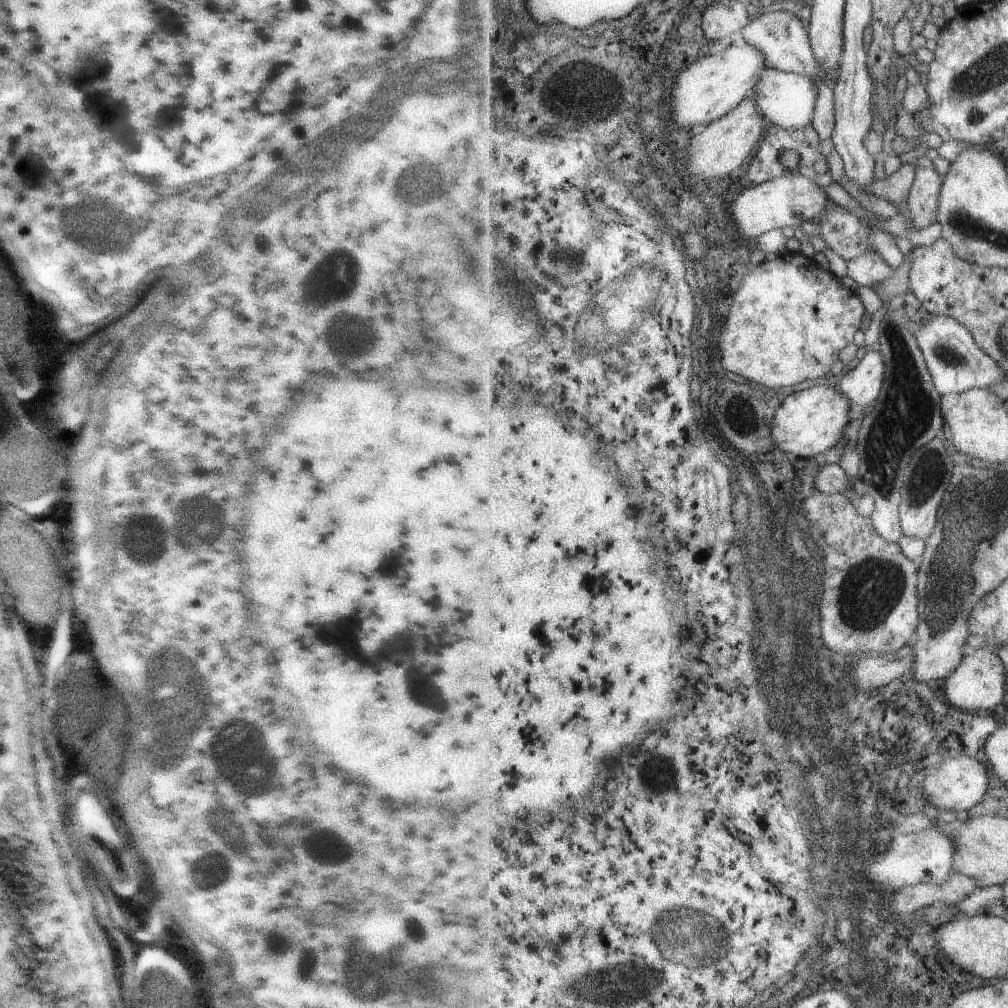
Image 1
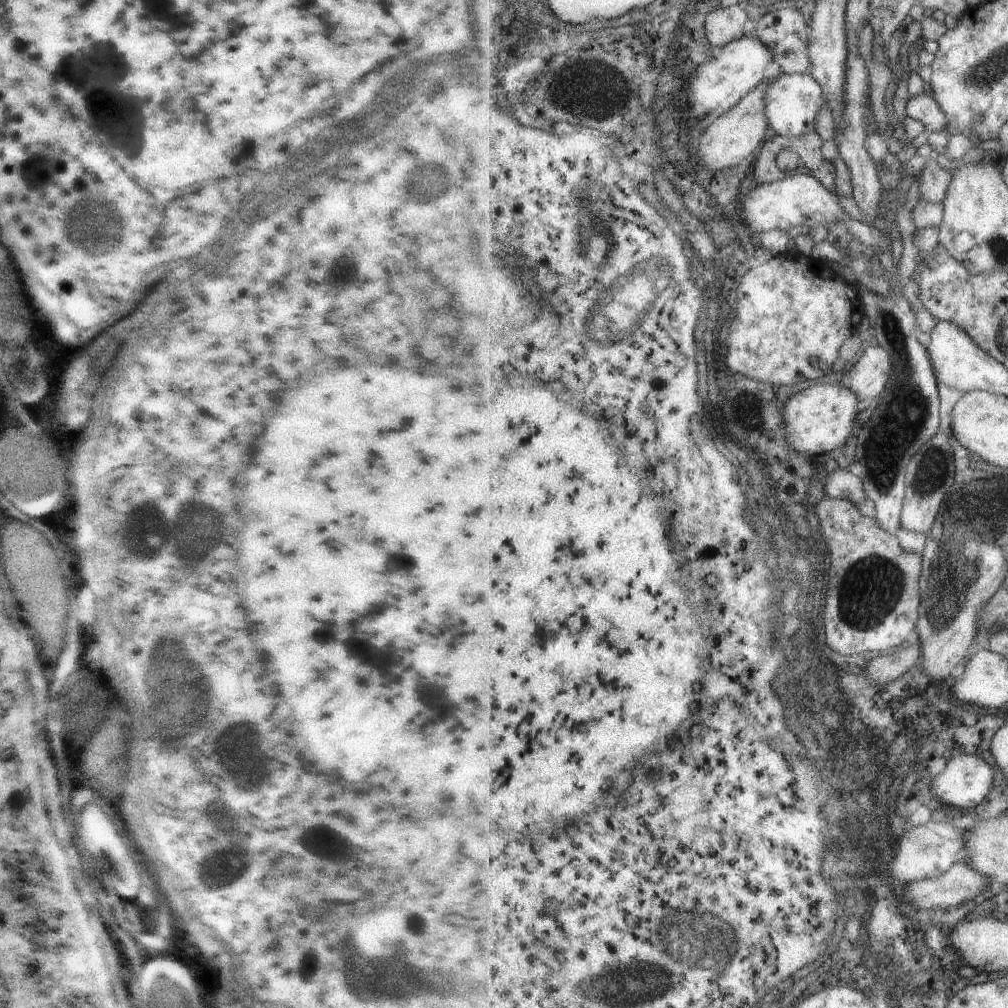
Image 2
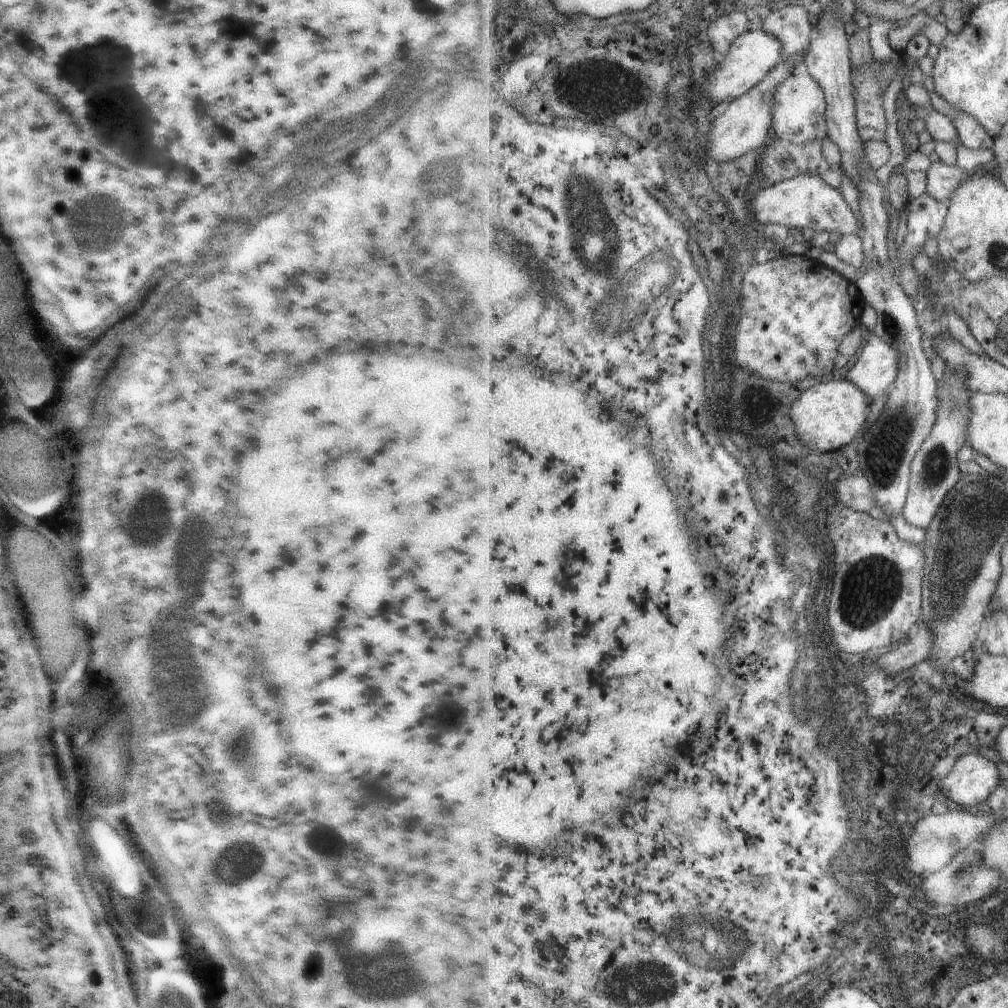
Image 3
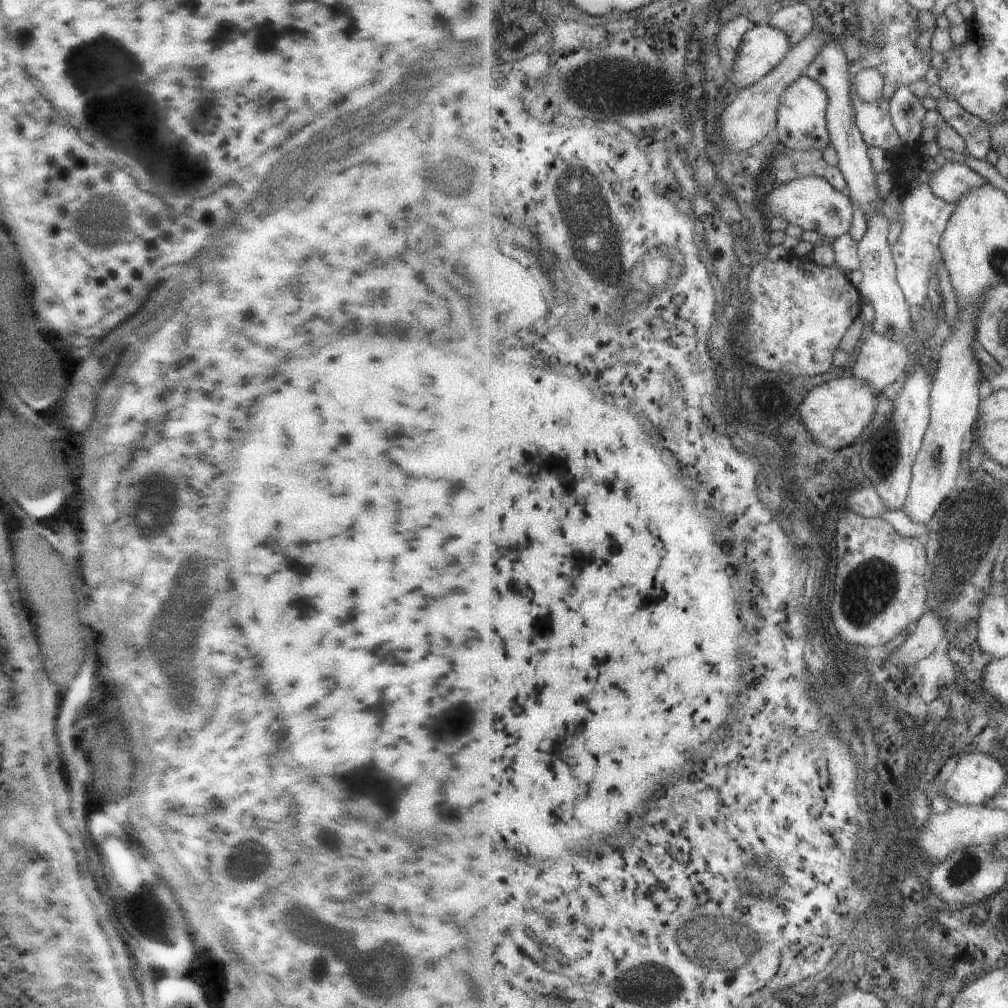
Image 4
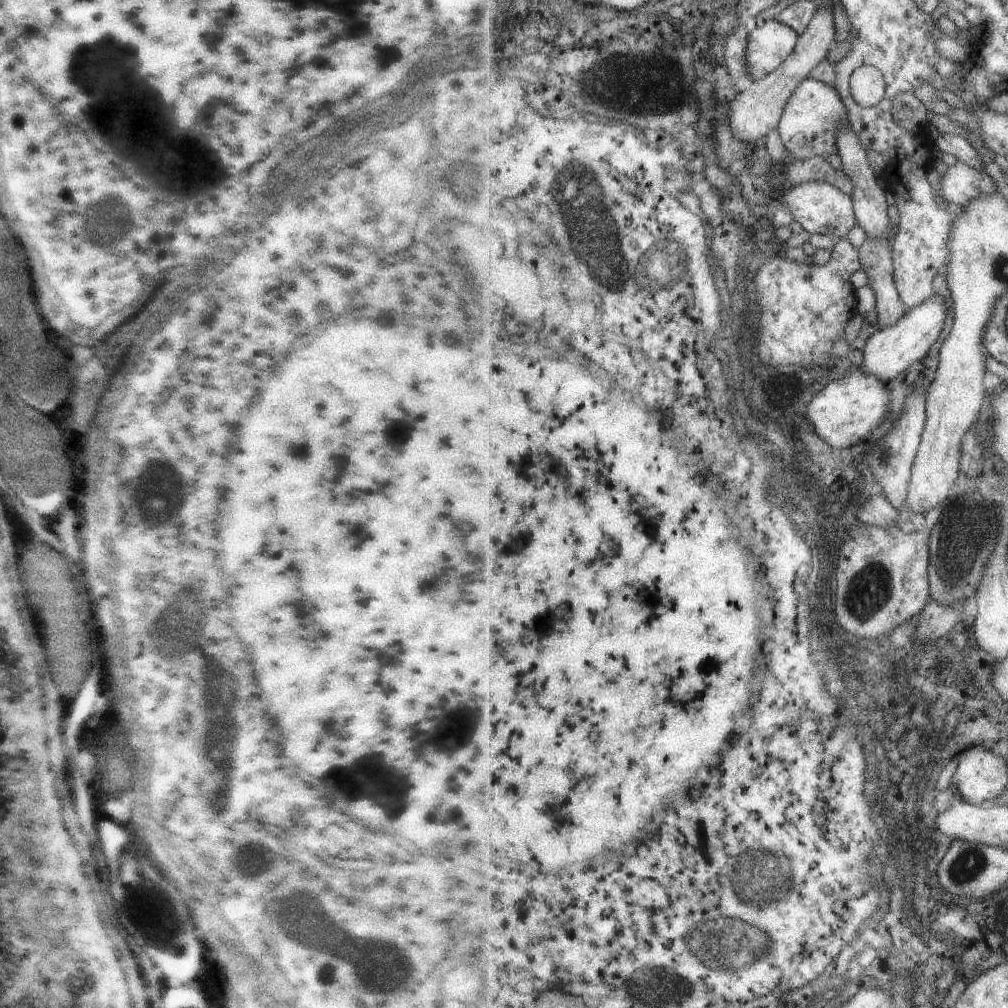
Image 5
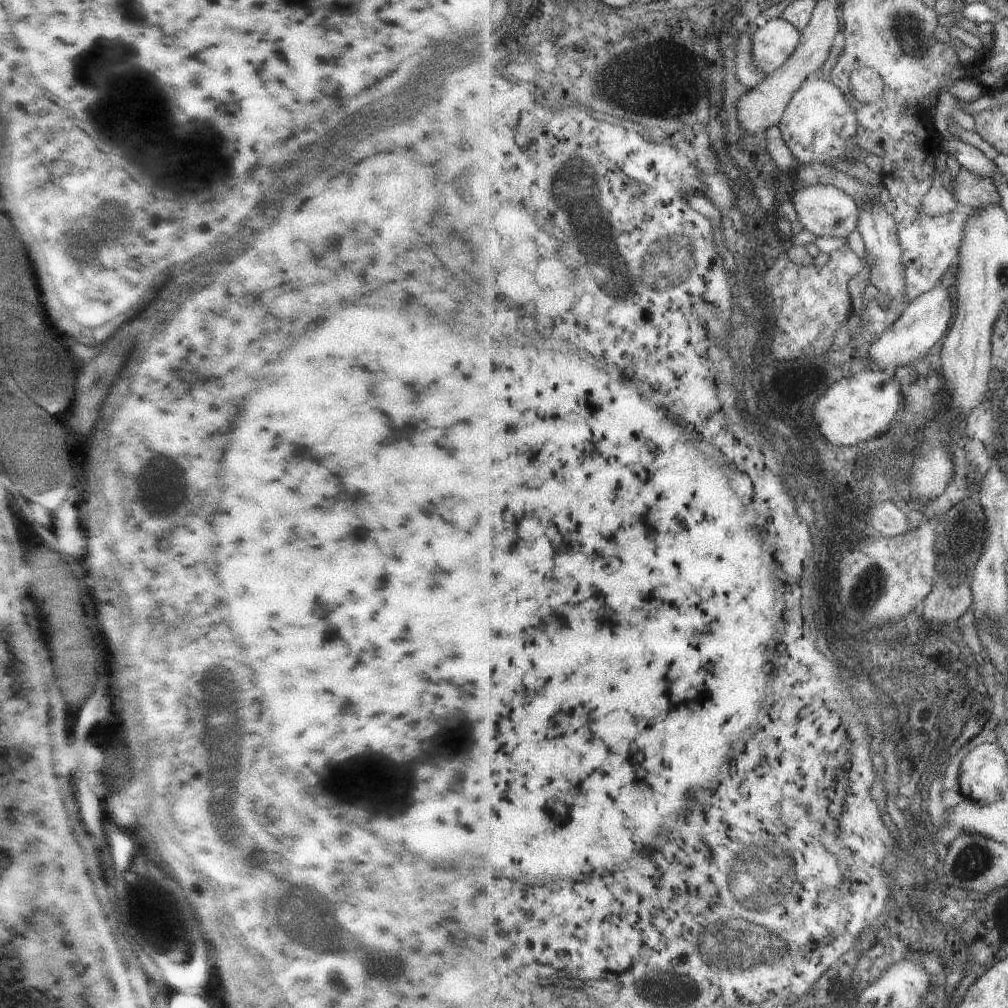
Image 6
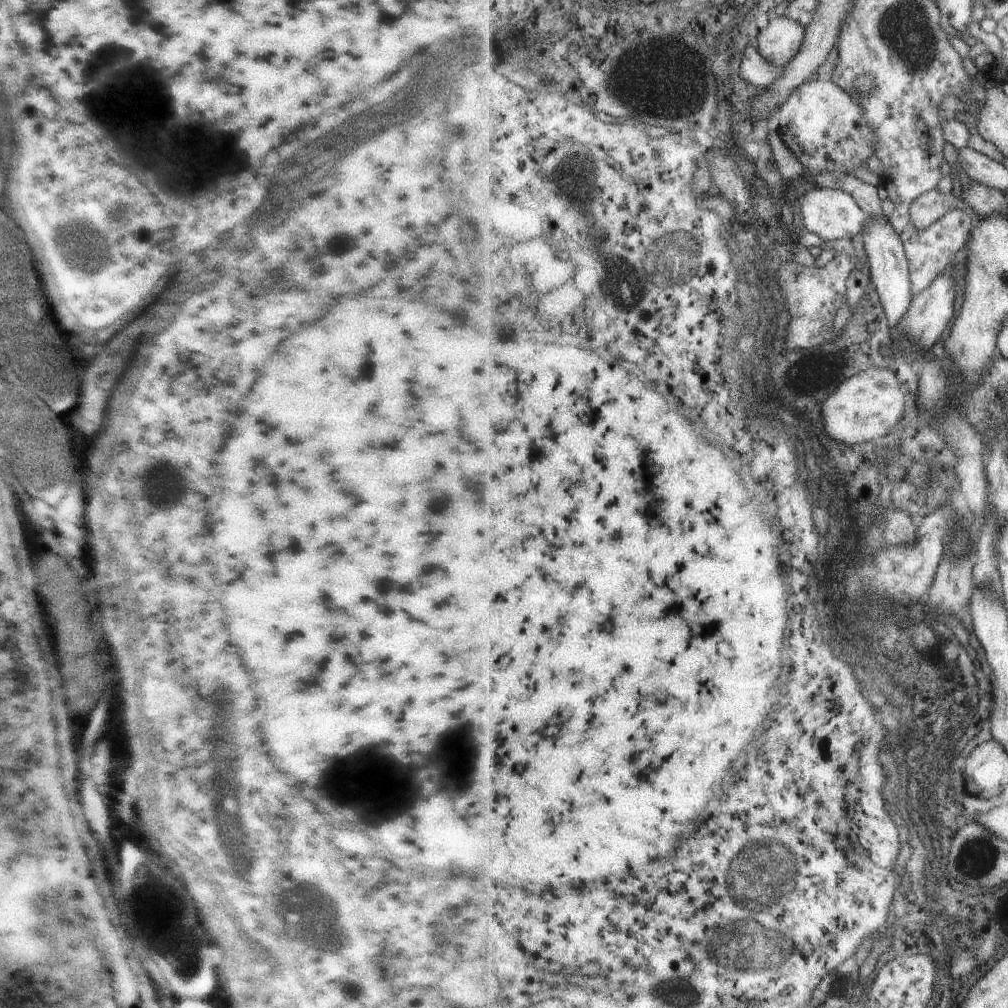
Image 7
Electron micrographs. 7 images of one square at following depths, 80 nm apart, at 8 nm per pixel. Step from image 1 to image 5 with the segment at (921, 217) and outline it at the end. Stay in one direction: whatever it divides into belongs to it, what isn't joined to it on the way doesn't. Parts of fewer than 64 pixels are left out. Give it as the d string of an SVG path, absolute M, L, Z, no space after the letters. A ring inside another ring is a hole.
M957 161L943 175L941 194L950 204L966 207L979 196L989 196L998 191L994 179L985 171L977 170Z

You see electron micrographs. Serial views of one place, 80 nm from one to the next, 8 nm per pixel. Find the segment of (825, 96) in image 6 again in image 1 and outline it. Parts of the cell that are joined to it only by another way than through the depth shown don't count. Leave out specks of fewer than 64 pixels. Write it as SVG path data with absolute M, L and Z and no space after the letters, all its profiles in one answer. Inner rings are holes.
M767 67L763 70L763 76L759 78L754 92L757 92L759 111L765 116L768 125L773 124L785 130L801 130L812 124L819 98L815 78Z

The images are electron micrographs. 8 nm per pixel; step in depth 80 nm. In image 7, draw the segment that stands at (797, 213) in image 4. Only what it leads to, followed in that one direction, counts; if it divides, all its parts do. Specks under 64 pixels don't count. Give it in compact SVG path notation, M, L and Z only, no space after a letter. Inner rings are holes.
M817 187L801 198L801 213L805 218L805 228L819 236L823 241L851 239L856 234L863 234L869 216L851 194L843 190Z

